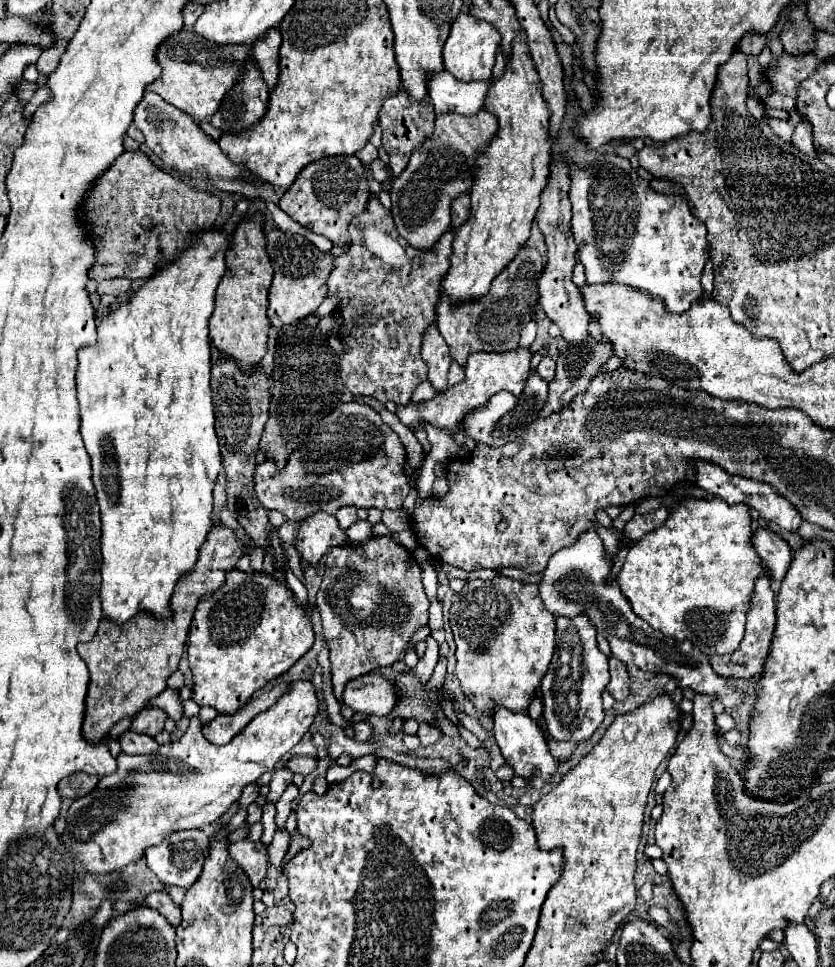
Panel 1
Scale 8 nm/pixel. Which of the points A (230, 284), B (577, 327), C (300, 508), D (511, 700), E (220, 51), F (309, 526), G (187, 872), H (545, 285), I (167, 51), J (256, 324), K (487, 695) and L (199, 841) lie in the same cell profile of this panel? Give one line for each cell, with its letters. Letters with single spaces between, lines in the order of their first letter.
A J
B H
C
D K
E I
F
G L

